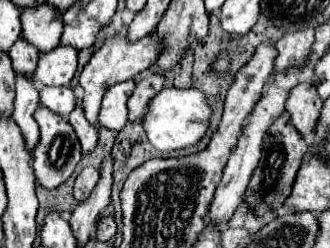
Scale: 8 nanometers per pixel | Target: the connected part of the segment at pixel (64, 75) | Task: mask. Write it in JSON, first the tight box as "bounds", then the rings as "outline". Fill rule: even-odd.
{"bounds":[33,46,77,86],"outline":[[[57,46],[39,54],[33,82],[39,86],[69,86],[77,70],[77,50],[71,46]]]}

